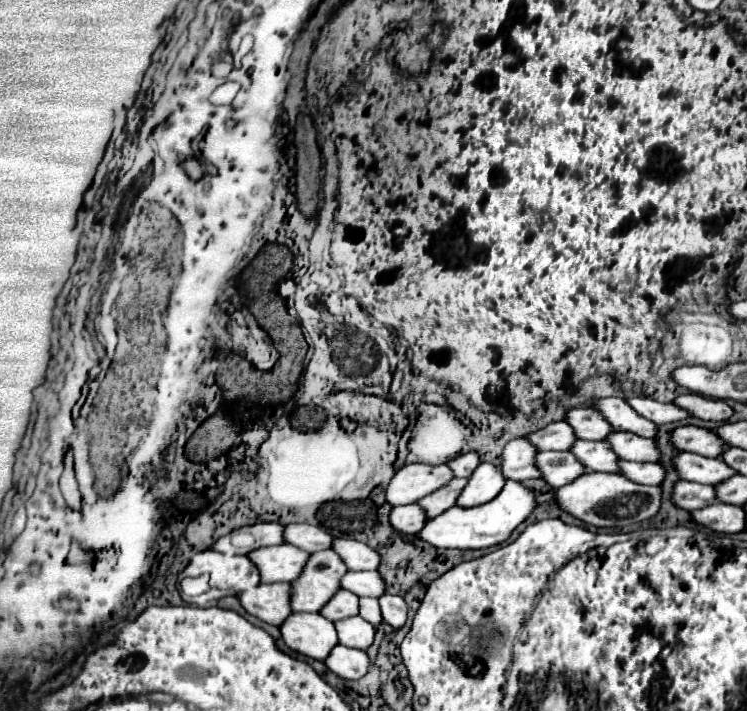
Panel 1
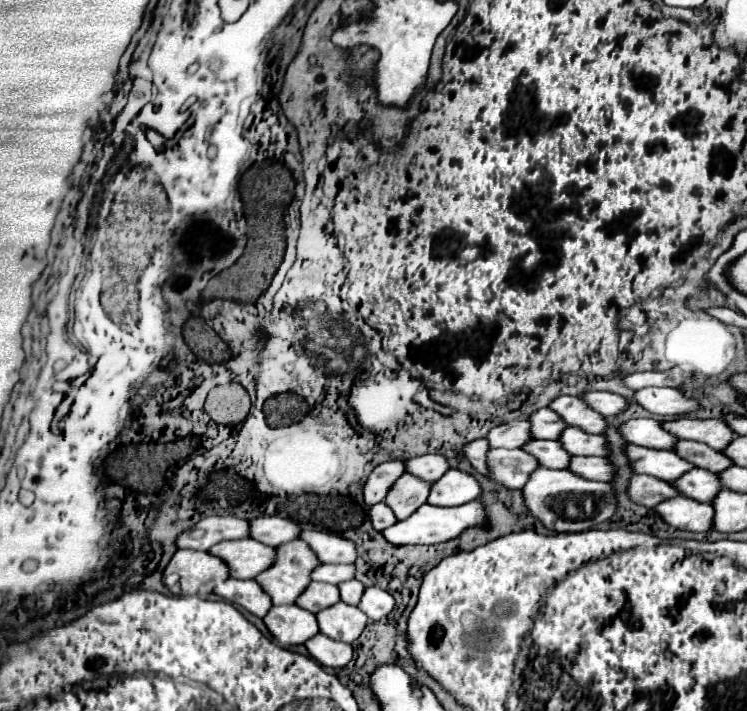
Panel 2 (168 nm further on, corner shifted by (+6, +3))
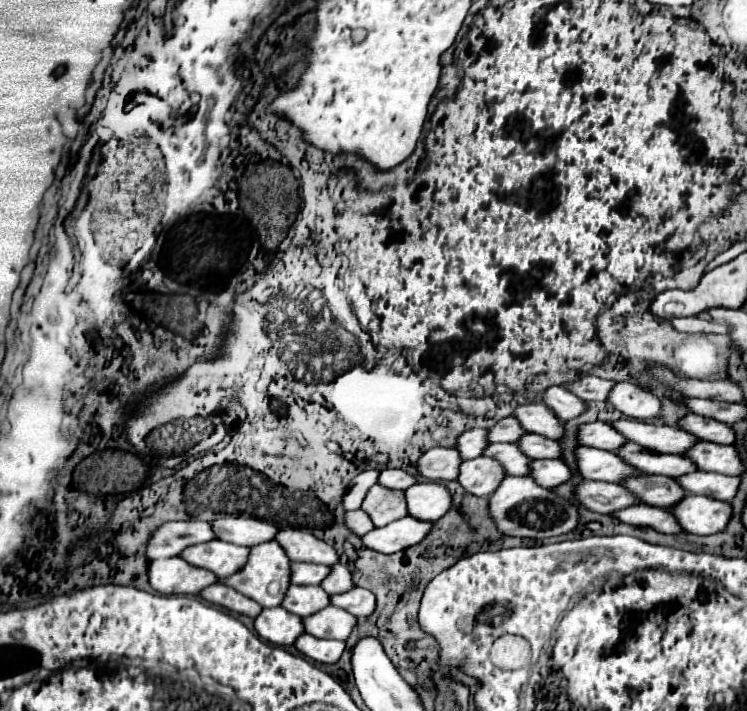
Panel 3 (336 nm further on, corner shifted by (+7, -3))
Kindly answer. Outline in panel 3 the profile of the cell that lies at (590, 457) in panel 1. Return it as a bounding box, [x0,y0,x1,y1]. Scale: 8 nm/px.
[484,444,532,476]

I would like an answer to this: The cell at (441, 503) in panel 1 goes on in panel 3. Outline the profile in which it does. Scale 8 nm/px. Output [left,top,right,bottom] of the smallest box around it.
[362,486,406,526]

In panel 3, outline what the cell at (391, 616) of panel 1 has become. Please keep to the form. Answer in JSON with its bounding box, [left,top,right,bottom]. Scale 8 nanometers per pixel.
[330,588,376,618]

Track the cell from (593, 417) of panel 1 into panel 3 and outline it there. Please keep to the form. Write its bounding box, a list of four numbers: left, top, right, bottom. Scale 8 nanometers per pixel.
[490,418,528,442]

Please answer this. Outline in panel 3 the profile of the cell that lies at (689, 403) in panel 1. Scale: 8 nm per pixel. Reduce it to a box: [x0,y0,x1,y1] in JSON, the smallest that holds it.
[608,382,662,420]

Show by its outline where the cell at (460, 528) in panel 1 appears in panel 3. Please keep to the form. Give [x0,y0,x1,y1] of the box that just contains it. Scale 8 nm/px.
[362,516,434,554]

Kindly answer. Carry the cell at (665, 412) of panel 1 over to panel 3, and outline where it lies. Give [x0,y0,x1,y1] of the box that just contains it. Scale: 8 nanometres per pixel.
[544,386,588,420]

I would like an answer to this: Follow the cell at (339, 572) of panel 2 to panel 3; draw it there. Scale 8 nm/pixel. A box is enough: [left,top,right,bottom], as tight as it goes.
[292,562,330,584]

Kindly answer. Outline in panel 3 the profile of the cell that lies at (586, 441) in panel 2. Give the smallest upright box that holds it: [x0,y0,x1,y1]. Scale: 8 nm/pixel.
[518,434,562,460]

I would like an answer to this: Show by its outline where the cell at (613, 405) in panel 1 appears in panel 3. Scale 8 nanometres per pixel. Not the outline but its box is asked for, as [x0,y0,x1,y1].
[514,404,564,440]

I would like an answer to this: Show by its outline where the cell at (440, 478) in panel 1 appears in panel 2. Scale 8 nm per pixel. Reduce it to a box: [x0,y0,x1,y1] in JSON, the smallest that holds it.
[363,460,403,506]

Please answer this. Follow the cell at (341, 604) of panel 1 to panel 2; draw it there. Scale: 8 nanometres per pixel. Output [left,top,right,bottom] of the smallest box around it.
[295,582,339,614]

